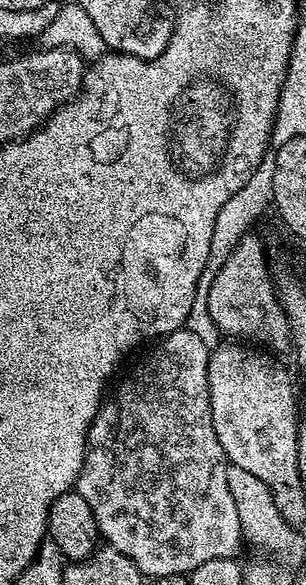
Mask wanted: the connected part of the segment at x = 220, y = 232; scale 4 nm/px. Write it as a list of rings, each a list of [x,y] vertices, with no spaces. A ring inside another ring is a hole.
[[[261,166],[255,170],[250,176],[250,180],[246,180],[246,184],[242,188],[238,188],[238,192],[234,192],[234,196],[230,200],[226,200],[226,204],[222,204],[222,210],[218,212],[218,218],[214,220],[214,236],[210,240],[212,257],[208,260],[207,272],[198,280],[196,299],[186,323],[186,328],[190,332],[194,332],[194,336],[202,339],[209,348],[215,347],[222,338],[219,328],[214,324],[214,320],[210,320],[210,312],[208,311],[208,289],[212,283],[212,275],[220,271],[222,264],[228,259],[228,253],[240,243],[245,234],[253,229],[252,225],[255,224],[256,217],[263,212],[264,206],[268,208],[273,205],[273,180],[274,172],[270,166]],[[260,189],[264,189],[264,191],[261,194],[256,194],[256,190]]]

